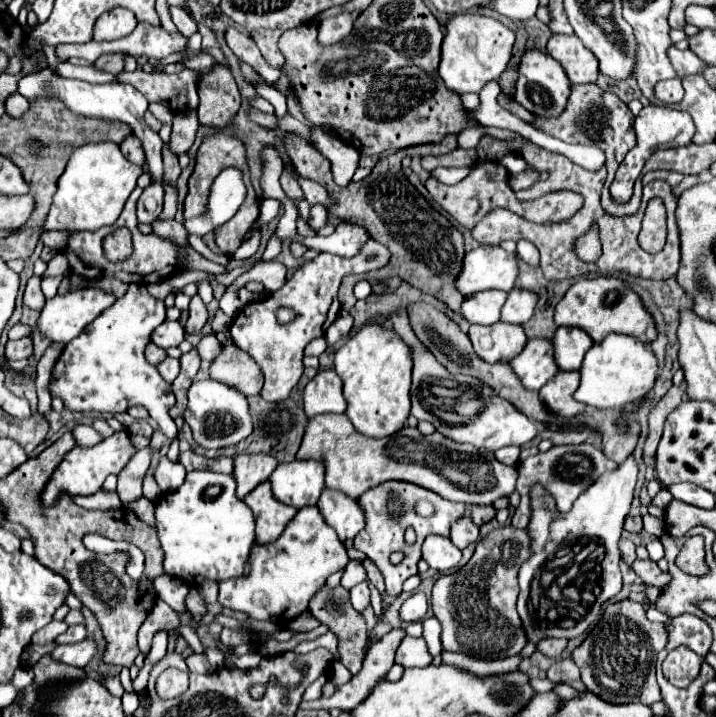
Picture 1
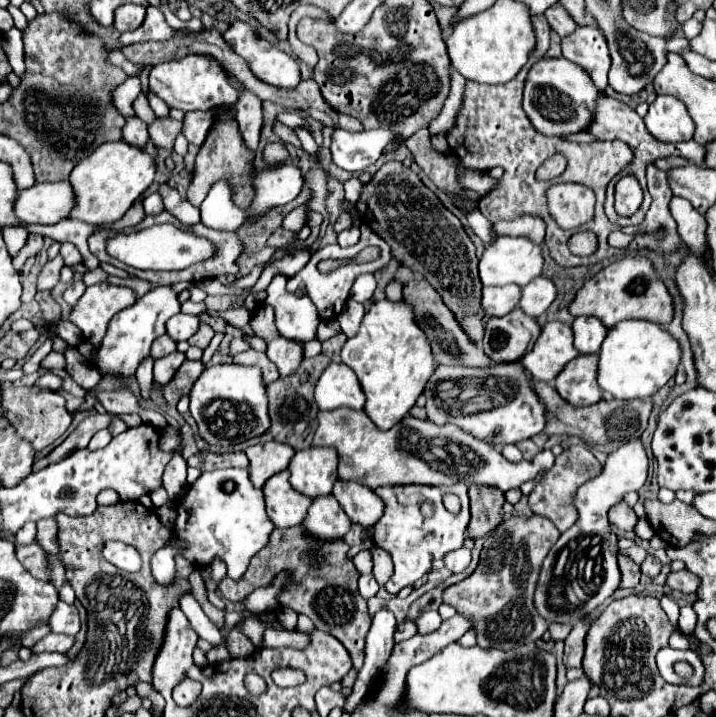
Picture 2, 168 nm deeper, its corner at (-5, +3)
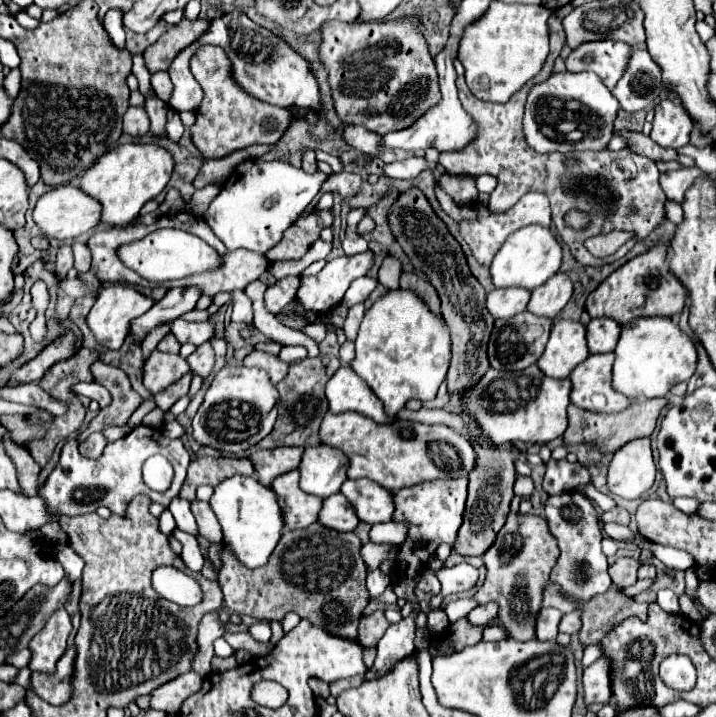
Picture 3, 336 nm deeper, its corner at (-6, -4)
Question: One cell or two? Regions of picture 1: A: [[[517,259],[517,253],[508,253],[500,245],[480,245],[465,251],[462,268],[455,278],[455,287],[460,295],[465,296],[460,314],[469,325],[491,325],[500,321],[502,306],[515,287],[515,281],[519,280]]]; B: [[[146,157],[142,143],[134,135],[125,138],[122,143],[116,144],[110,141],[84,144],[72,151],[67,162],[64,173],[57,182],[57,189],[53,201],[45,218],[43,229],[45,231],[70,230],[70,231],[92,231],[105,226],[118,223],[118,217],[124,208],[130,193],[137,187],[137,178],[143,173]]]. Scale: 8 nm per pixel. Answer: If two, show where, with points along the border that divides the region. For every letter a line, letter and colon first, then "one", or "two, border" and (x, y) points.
A: two, border (508, 293), (504, 289), (490, 288), (471, 293), (465, 297)
B: two, border (119, 145), (121, 153), (126, 158), (143, 168)

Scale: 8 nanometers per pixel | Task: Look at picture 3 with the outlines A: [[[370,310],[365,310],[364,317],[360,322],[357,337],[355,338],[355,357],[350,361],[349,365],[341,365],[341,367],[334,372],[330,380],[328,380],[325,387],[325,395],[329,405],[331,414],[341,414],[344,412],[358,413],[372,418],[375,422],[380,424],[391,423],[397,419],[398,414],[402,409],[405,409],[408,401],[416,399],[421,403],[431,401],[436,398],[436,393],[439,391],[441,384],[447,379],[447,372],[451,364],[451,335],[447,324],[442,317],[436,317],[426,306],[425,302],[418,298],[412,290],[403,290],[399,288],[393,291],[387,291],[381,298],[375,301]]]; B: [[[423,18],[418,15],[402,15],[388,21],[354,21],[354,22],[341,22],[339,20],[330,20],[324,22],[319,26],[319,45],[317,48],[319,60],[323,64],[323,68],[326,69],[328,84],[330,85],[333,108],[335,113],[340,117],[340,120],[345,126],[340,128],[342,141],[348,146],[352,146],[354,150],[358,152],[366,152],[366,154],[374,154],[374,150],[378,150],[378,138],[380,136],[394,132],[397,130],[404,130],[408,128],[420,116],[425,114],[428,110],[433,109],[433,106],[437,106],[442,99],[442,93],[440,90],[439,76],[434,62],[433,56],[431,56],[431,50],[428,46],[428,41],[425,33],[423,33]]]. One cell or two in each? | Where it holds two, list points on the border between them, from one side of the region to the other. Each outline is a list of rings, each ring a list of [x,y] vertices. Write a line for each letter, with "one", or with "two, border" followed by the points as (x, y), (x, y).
A: two, border (349, 365), (382, 404), (385, 415), (391, 421)
B: two, border (345, 125), (347, 123), (358, 124), (380, 135)

